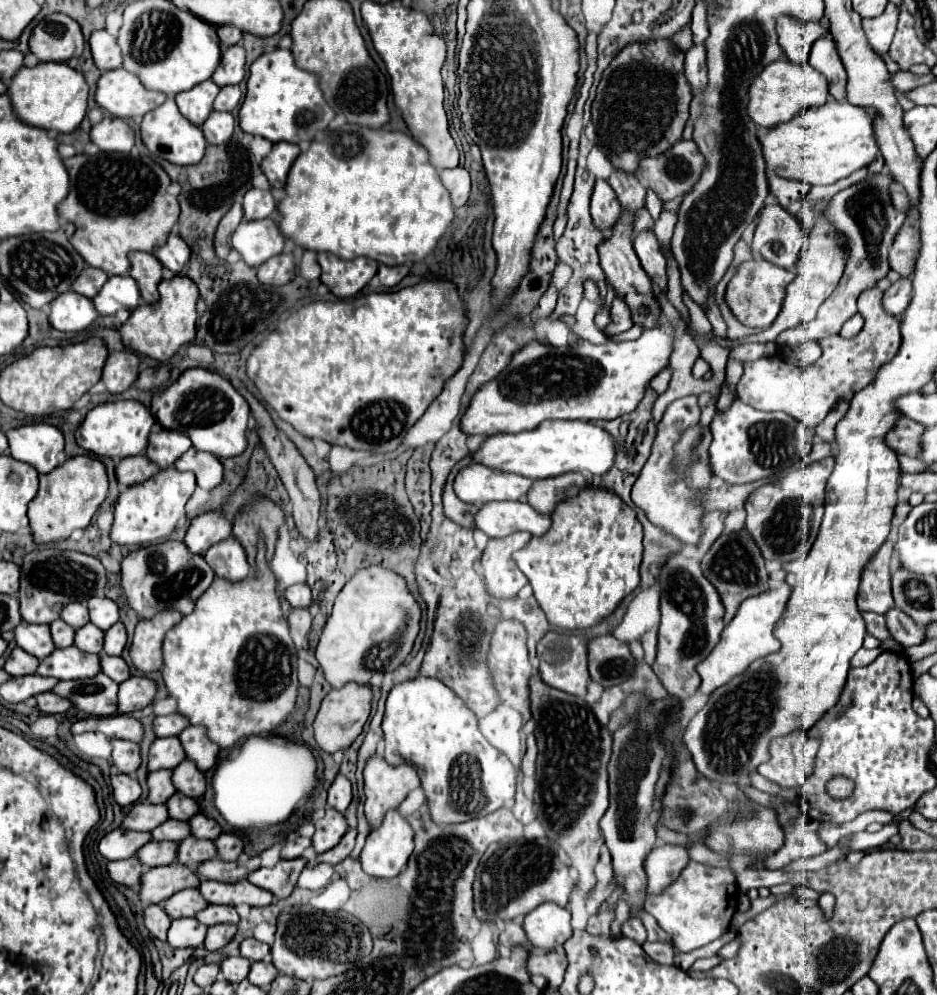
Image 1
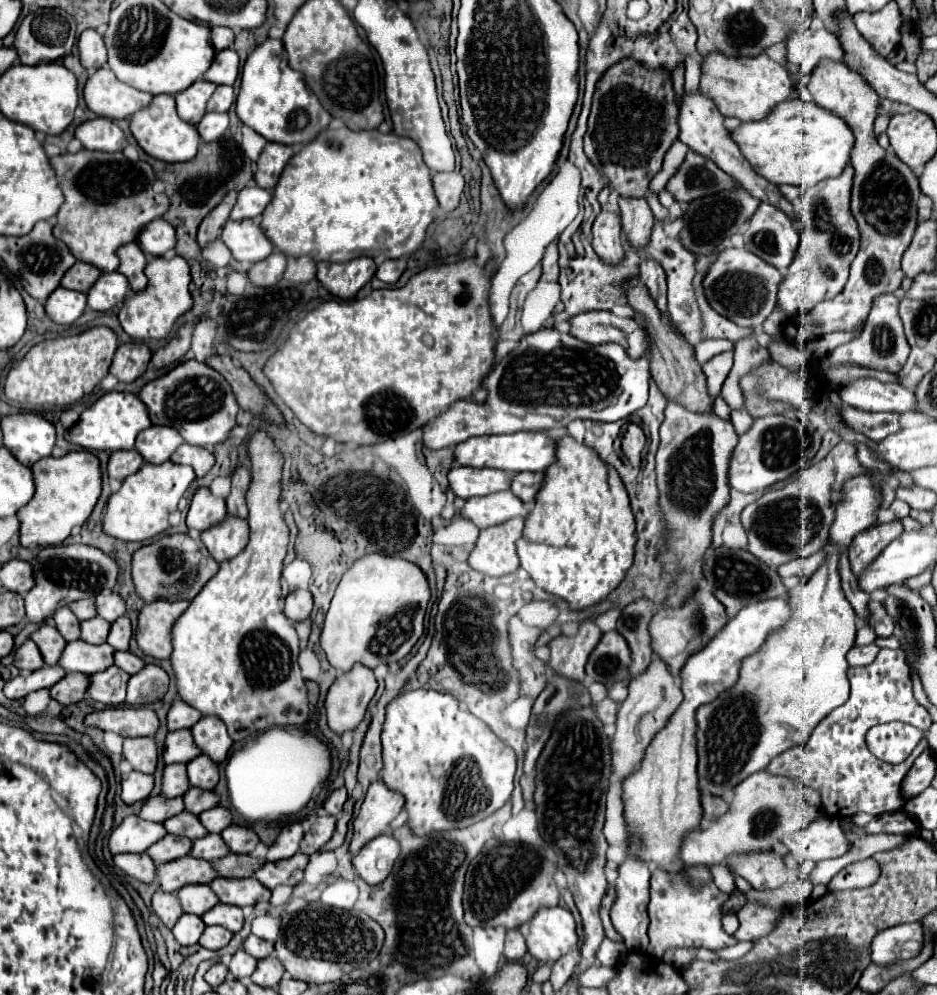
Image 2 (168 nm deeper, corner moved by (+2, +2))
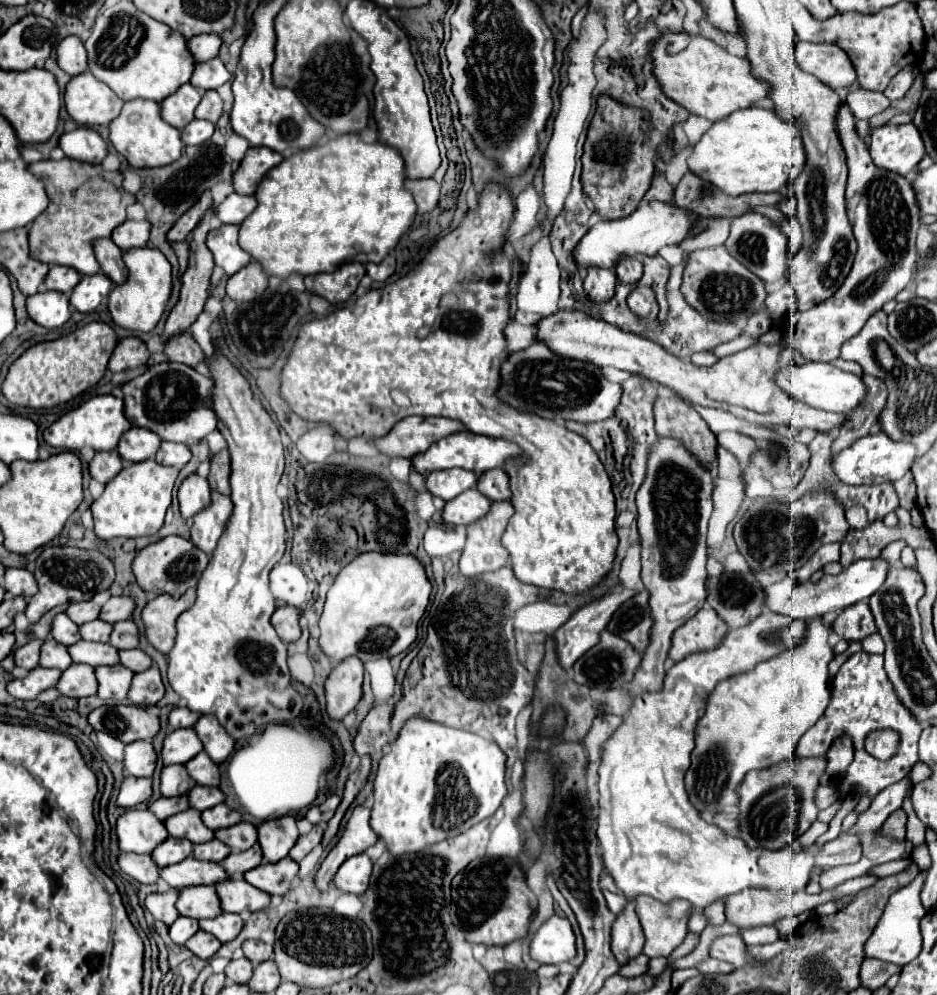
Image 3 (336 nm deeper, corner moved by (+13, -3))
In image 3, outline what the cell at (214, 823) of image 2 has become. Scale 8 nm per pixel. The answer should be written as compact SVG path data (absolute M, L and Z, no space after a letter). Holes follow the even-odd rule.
M217 804L205 812L201 812L201 818L205 822L207 828L211 830L219 830L219 828L229 828L233 824L239 824L241 822L241 814L227 808L225 804Z

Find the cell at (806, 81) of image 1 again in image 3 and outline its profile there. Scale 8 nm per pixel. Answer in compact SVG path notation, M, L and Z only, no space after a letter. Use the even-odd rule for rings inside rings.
M669 32L655 42L651 56L655 60L657 80L661 82L665 94L677 100L677 104L681 104L687 112L711 122L719 122L735 110L749 108L771 92L771 84L753 74L747 58L733 56L719 44L697 34Z

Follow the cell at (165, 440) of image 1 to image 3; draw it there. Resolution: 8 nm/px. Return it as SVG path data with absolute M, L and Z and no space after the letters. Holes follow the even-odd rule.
M133 426L131 430L127 430L121 436L119 446L117 446L117 452L121 454L123 460L143 462L143 460L155 458L159 446L161 446L161 438L157 434L153 434L151 430Z

